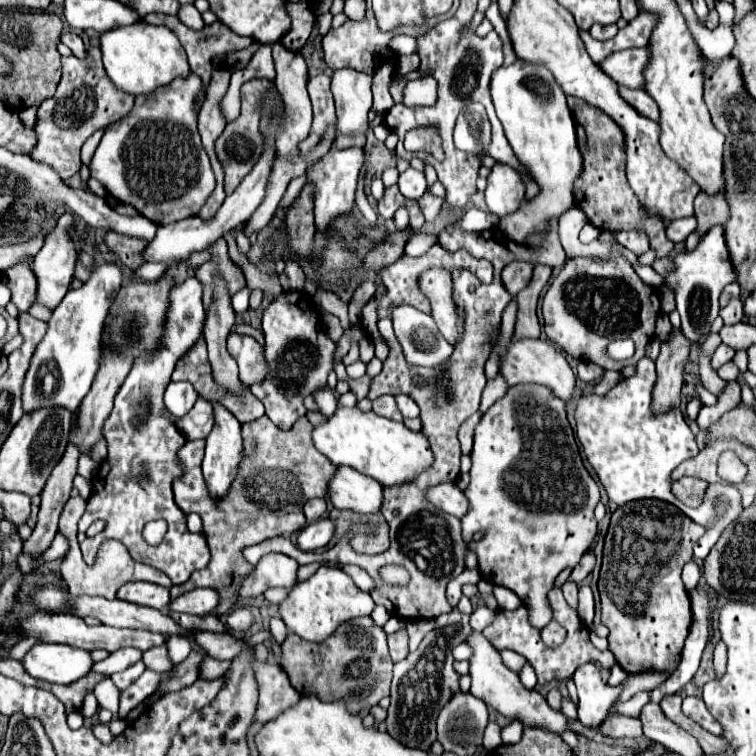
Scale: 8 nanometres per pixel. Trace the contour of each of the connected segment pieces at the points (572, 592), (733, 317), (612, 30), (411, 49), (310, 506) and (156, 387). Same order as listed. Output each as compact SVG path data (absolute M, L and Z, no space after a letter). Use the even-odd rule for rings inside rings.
M566 582L564 586L562 586L562 590L564 590L564 598L566 598L566 602L570 604L570 608L578 608L578 584L574 584L574 582Z
M732 298L730 304L726 308L720 310L720 316L724 320L724 324L736 324L736 322L742 322L744 314L742 314L742 302L740 298Z
M594 24L590 28L590 34L596 38L596 40L610 40L614 34L618 32L618 26L604 26L604 24Z
M394 36L390 42L390 48L396 54L416 54L418 52L416 38L412 38L412 36Z
M312 498L304 504L304 514L308 522L314 522L318 518L322 518L326 512L326 500L324 498Z
M186 278L170 290L158 348L134 360L128 378L116 394L114 410L110 414L112 428L104 432L108 440L108 458L100 464L96 476L92 478L92 496L88 498L86 511L78 524L78 532L84 534L94 518L106 520L106 530L102 534L86 538L80 544L88 564L94 564L98 548L104 540L120 540L134 560L166 572L174 584L186 582L194 570L204 568L210 560L206 538L202 534L192 534L186 528L186 514L178 508L172 496L172 480L182 474L176 452L186 438L178 432L176 424L164 416L164 390L170 384L176 360L200 338L200 330L202 284L198 278ZM158 518L166 520L170 528L160 546L148 546L142 538L142 528L146 522Z

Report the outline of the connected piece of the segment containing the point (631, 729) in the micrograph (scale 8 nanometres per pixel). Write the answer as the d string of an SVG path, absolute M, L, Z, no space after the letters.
M610 708L610 716L602 722L602 728L598 732L612 738L638 738L642 736L642 724L638 718L622 716L616 712L616 708Z

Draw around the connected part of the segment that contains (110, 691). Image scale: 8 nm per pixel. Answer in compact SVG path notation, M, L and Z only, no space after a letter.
M106 676L102 682L96 684L94 696L98 698L100 708L110 710L114 716L118 714L118 698L120 698L120 690L114 686L114 682L110 680L110 676Z

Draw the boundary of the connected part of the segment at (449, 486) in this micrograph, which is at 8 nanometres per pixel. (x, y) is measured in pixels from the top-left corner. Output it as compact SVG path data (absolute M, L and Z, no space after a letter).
M452 482L438 484L436 488L428 488L426 500L430 500L430 504L434 504L436 508L440 508L448 514L454 514L456 518L462 518L468 510L468 500L466 500L464 492Z

